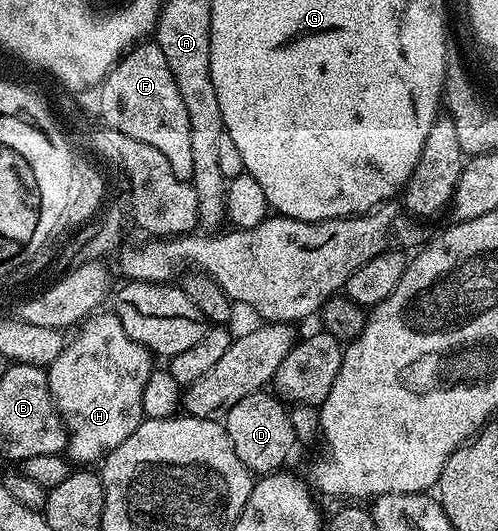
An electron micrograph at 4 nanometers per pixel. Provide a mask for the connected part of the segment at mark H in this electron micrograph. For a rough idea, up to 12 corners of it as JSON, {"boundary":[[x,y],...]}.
{"boundary":[[96,313],[48,366],[80,465],[146,416],[153,356]]}

